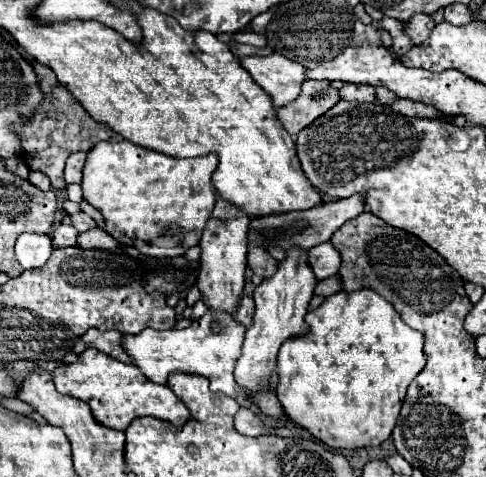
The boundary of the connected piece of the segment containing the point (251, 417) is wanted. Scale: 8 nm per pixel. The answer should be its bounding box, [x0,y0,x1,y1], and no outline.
[235,407,271,437]

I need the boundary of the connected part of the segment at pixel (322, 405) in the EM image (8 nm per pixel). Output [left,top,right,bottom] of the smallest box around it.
[277,289,425,449]

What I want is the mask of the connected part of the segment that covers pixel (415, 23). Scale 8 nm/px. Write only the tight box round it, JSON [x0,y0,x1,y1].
[403,13,435,45]

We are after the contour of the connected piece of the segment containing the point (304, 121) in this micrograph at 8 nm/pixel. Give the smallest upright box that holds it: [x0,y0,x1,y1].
[277,81,339,135]

